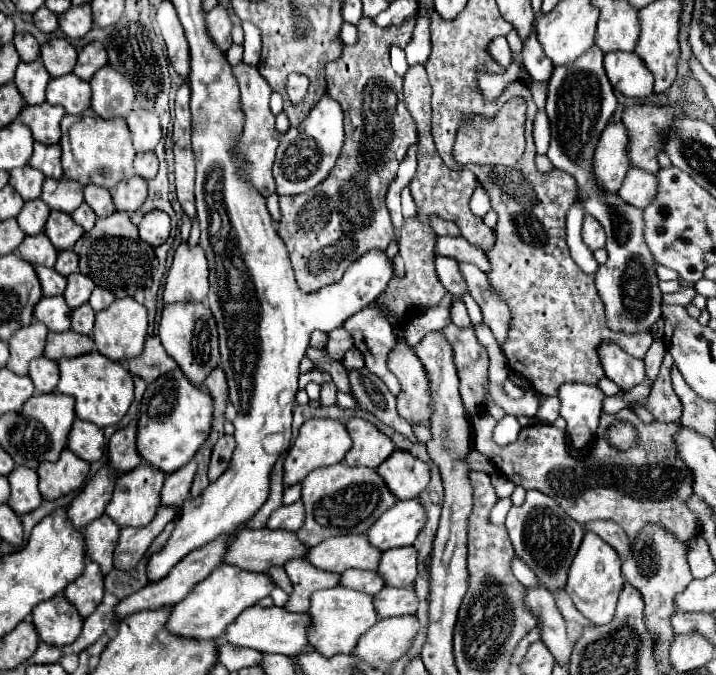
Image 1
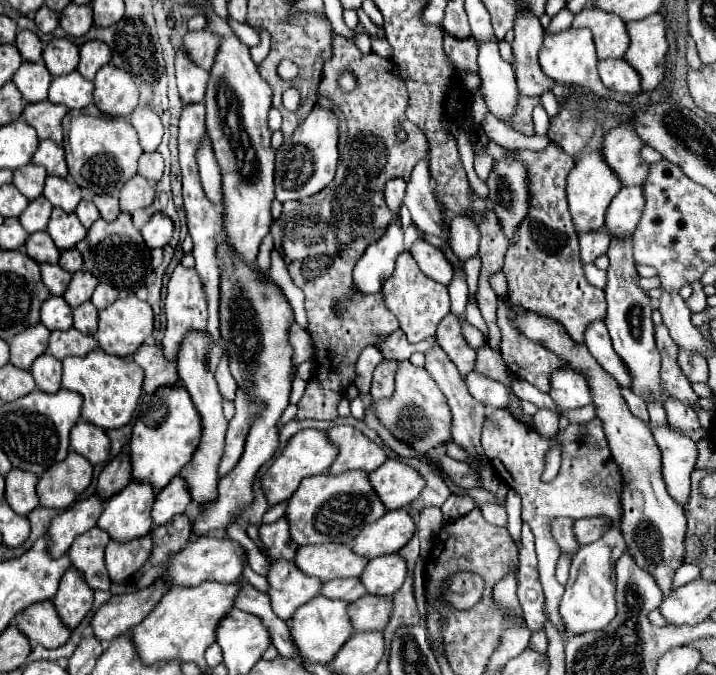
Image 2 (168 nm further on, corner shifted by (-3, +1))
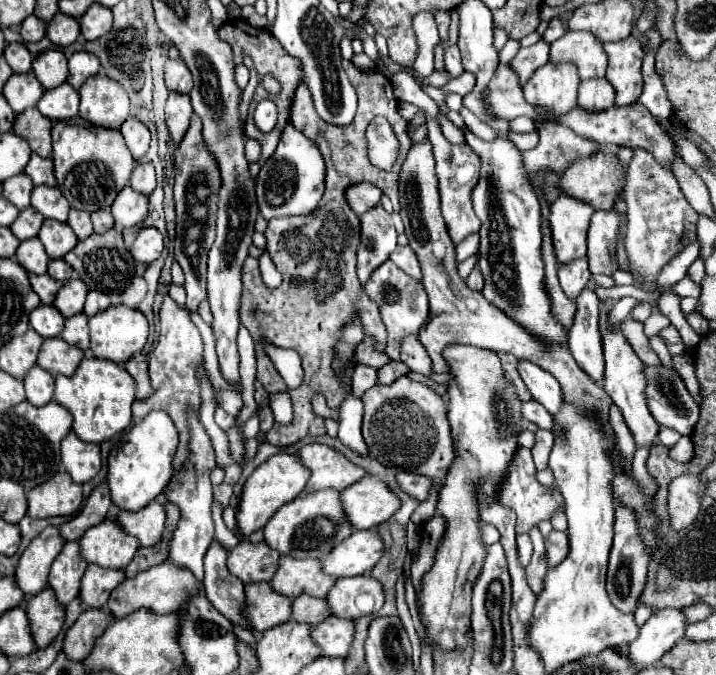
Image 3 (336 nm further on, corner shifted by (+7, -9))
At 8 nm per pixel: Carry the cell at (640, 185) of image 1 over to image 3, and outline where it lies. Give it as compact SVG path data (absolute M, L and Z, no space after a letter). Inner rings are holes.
M614 209L596 211L588 229L588 263L592 275L612 275L618 271L618 235L622 229L622 215Z

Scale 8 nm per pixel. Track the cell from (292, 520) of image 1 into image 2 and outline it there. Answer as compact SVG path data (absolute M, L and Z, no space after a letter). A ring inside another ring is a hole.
M282 517L282 519L278 519L276 523L270 523L270 525L260 525L260 541L266 549L266 555L272 561L278 561L278 559L292 561L294 553L298 549L298 545L290 537L286 517Z

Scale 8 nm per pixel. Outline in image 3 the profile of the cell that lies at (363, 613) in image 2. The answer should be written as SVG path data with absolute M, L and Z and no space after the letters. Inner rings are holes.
M330 617L314 627L314 641L322 647L326 657L346 657L354 641L354 621L342 617Z

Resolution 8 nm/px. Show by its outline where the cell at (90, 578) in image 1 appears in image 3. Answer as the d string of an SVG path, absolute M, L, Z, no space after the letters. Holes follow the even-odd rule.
M46 587L38 595L26 601L26 613L30 617L30 625L32 625L38 649L48 647L52 639L62 631L62 625L66 619L64 605L56 599L54 591Z

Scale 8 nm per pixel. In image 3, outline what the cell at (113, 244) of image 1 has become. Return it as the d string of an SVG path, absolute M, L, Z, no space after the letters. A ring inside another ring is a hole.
M110 229L102 235L92 233L88 239L78 241L74 251L66 253L64 259L72 265L78 277L88 285L88 289L94 289L106 295L122 295L136 275L136 263L122 241L122 235L116 229Z

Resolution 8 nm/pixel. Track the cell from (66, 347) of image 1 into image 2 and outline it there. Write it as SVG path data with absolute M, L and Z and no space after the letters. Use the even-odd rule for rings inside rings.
M72 327L68 331L52 331L46 353L62 361L64 357L84 357L92 349L96 349L94 337L84 335Z

